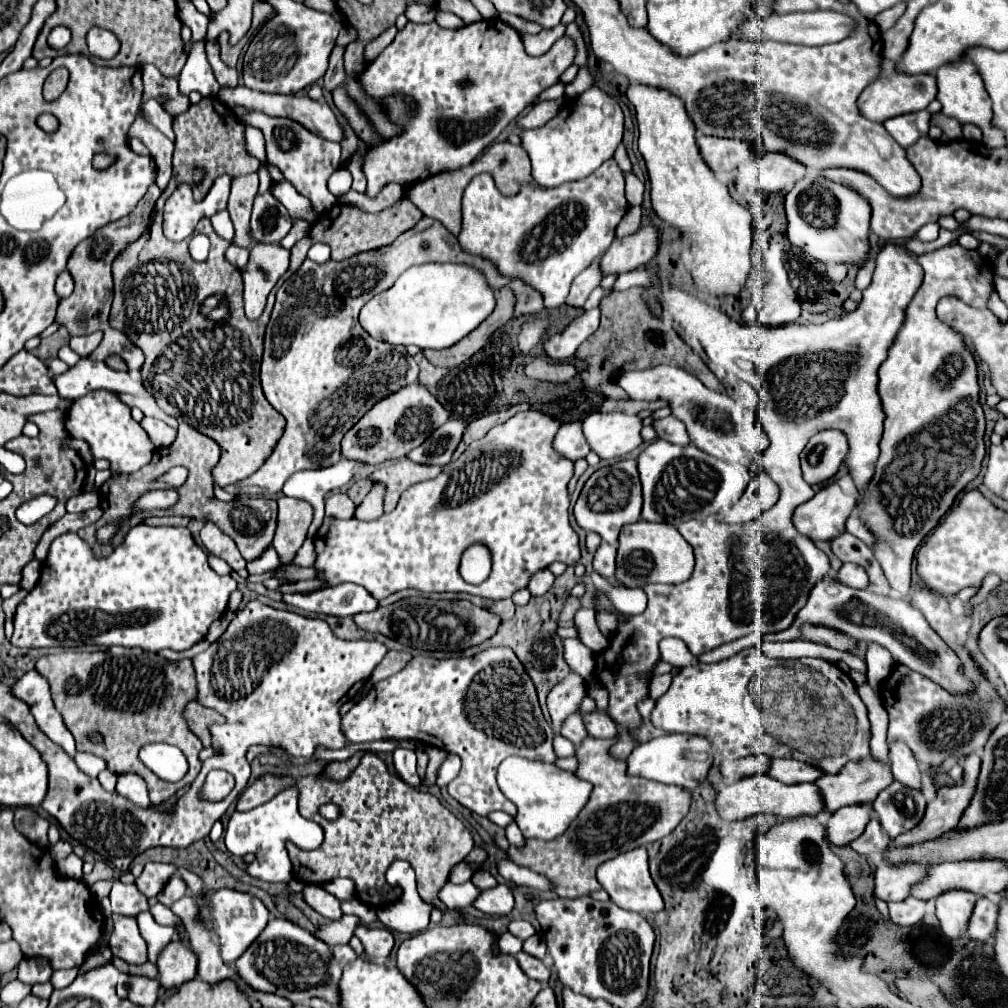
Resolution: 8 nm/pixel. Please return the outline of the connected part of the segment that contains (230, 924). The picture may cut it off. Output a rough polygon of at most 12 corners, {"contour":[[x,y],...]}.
{"contour":[[220,889],[208,925],[234,963],[268,925],[268,909],[248,893]]}

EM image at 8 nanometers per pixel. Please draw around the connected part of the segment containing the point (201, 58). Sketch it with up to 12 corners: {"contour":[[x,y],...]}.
{"contour":[[204,43],[194,45],[178,81],[188,95],[216,97],[220,83],[206,59]]}

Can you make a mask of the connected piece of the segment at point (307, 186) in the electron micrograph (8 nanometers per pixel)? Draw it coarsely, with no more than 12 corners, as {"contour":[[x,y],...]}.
{"contour":[[238,119],[264,133],[278,167],[316,213],[336,205],[326,181],[340,145],[292,119]]}

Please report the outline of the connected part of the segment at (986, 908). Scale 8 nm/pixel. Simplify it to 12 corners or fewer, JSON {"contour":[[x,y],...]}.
{"contour":[[982,897],[966,935],[988,941],[996,933],[998,903]]}

